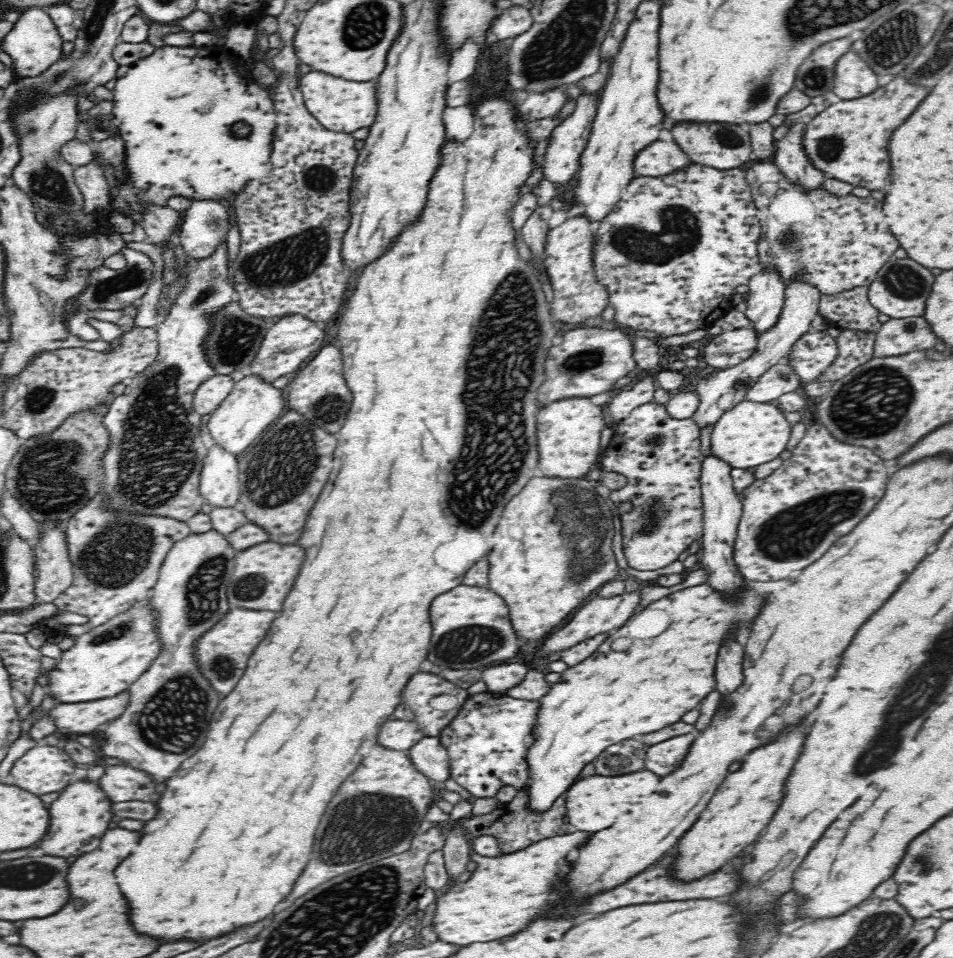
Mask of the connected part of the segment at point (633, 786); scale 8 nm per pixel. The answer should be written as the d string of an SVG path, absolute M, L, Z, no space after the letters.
M642 770L642 772L632 772L626 776L590 776L580 780L568 790L568 820L578 828L586 832L598 832L602 828L610 828L610 824L616 822L618 816L624 812L630 812L630 808L638 802L642 802L646 796L656 792L656 784L660 784L660 776Z

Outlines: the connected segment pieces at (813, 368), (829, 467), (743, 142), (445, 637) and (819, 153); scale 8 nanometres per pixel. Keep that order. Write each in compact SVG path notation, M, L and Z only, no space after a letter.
M826 331L806 333L791 348L789 363L802 382L819 380L820 375L836 360L839 350L836 339Z
M814 422L792 458L742 491L742 516L732 550L738 574L752 581L782 580L822 558L884 496L889 478L884 461L866 447L834 439L824 425Z
M676 124L672 128L672 136L678 142L678 146L690 156L692 162L712 166L718 170L730 170L746 164L753 157L752 145L747 126L736 126L736 124Z
M458 586L450 592L444 592L438 596L432 606L430 606L430 620L432 620L432 642L430 642L430 654L428 660L434 662L440 668L450 668L450 670L484 670L506 660L514 658L518 654L518 638L516 632L510 624L510 612L506 608L506 602L492 590L488 588L478 588L478 586Z
M894 78L886 86L852 100L828 105L805 126L803 147L818 170L854 187L884 190L890 186L888 142L892 132L906 120L928 96L930 88L910 84L906 78Z

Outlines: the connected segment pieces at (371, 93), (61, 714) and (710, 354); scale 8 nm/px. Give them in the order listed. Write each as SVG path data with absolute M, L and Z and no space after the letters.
M308 72L300 78L300 92L304 94L304 104L308 110L320 120L322 126L334 131L351 134L358 128L368 128L376 118L376 86L374 82L350 82L336 76L328 76L326 72Z
M129 689L100 700L88 702L60 703L51 710L57 735L76 737L80 734L90 734L99 726L119 719L130 702Z
M753 328L722 331L710 337L702 350L702 361L714 368L732 368L754 354L757 339Z

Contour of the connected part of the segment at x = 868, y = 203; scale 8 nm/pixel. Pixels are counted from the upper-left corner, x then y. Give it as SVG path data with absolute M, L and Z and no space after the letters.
M759 160L745 170L745 175L758 209L762 229L758 238L758 266L762 271L776 271L782 283L808 283L820 291L821 295L835 295L856 287L869 287L877 272L898 250L896 238L886 228L886 216L882 212L882 202L870 196L834 196L825 188L804 188L790 183L772 160Z

